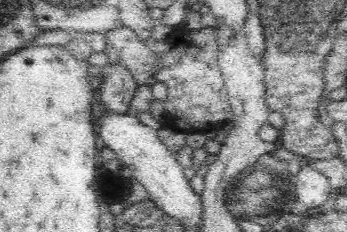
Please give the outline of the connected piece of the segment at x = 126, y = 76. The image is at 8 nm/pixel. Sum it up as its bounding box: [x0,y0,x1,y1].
[96,63,138,115]

